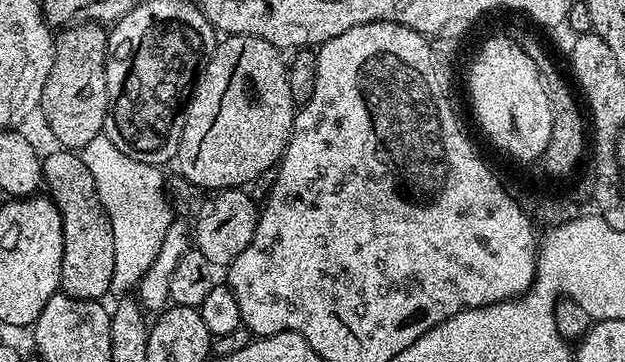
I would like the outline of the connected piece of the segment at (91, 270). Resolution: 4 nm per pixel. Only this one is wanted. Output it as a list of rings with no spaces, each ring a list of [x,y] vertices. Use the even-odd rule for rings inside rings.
[[[63,147],[55,151],[43,158],[42,181],[64,220],[60,289],[74,299],[100,301],[109,296],[114,279],[114,227],[83,156]]]

